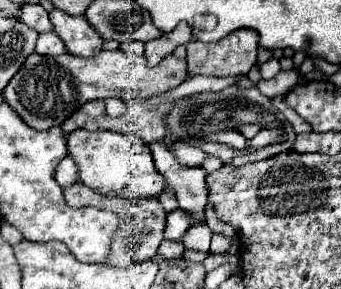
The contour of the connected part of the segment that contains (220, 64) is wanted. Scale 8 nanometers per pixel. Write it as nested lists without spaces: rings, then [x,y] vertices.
[[[237,29],[217,43],[201,43],[201,41],[193,39],[189,43],[185,43],[189,73],[207,75],[207,77],[245,75],[257,61],[257,41],[259,41],[259,33],[253,29]]]

